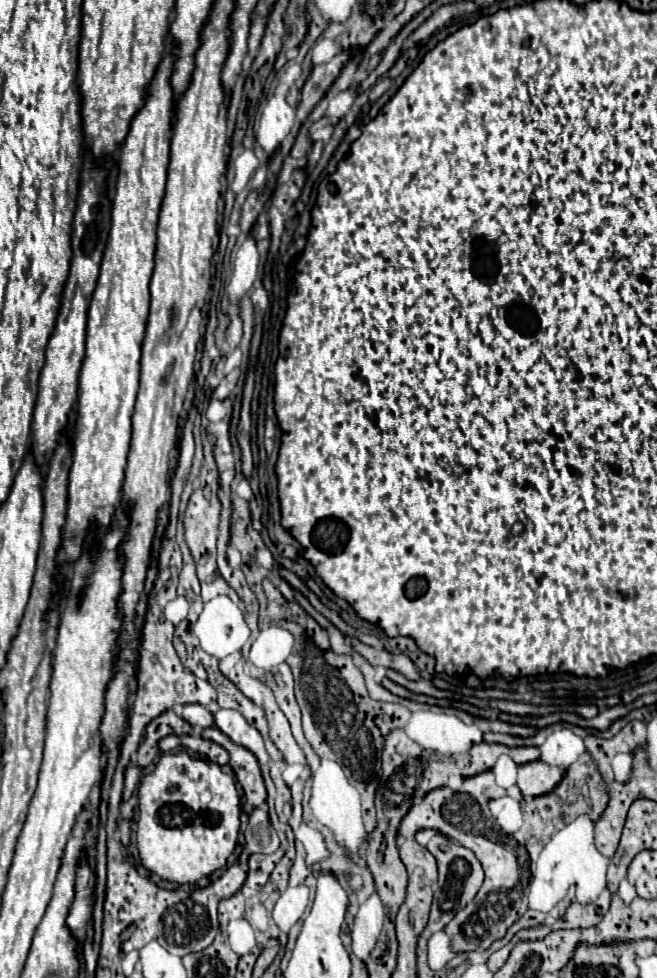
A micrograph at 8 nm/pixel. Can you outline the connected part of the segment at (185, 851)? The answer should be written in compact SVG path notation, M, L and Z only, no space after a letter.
M186 751L162 753L158 763L150 773L144 775L144 781L138 787L138 829L136 829L136 847L142 859L142 865L156 873L160 879L184 885L194 883L202 877L208 877L212 871L226 867L230 853L236 847L240 831L240 797L234 785L234 779L226 775L220 765L194 759Z

